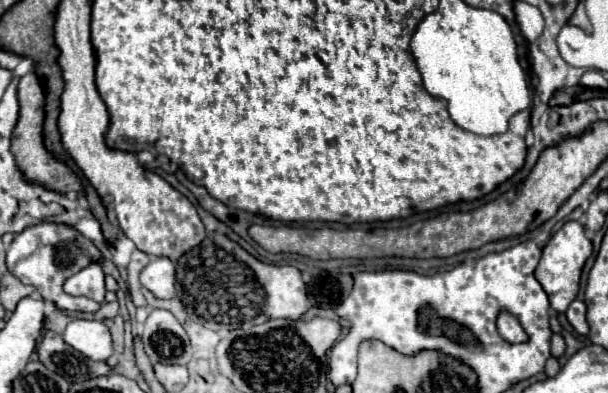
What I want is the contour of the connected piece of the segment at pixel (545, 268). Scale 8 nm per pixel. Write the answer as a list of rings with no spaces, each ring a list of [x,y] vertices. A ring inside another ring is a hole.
[[[567,222],[563,224],[547,242],[547,246],[543,248],[543,256],[541,262],[535,270],[535,278],[537,282],[543,286],[543,290],[549,296],[549,304],[555,312],[565,312],[567,306],[575,300],[577,292],[579,292],[579,278],[581,278],[581,270],[585,260],[591,256],[591,240],[587,240],[585,230],[579,222]]]

